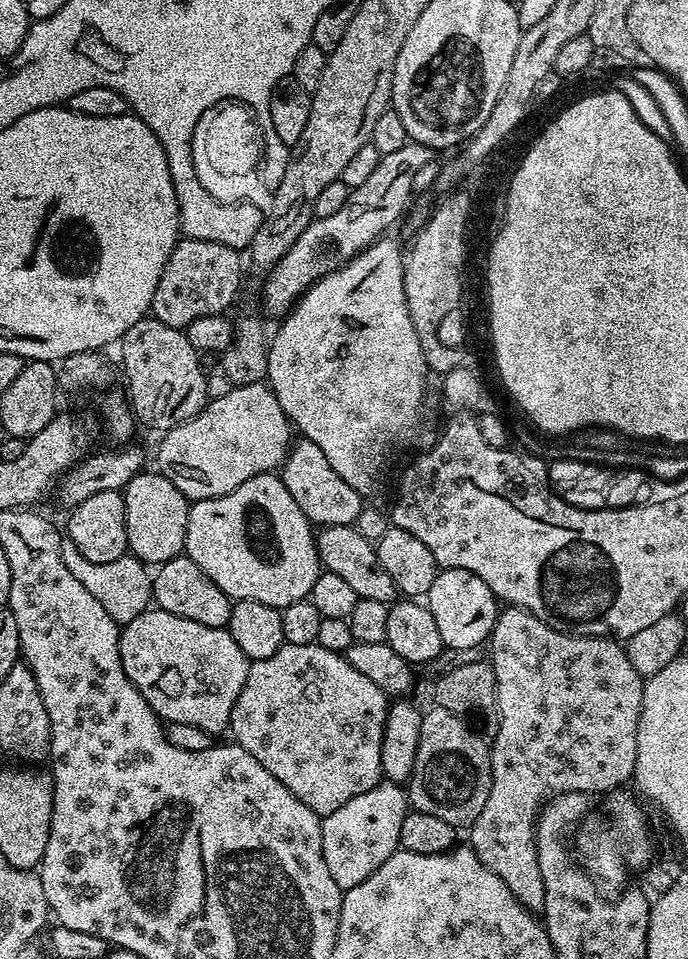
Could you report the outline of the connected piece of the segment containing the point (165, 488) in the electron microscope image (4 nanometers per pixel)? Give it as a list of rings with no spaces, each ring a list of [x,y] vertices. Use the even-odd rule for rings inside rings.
[[[141,470],[124,489],[128,552],[145,566],[159,566],[184,552],[188,525],[188,497],[158,470]]]

